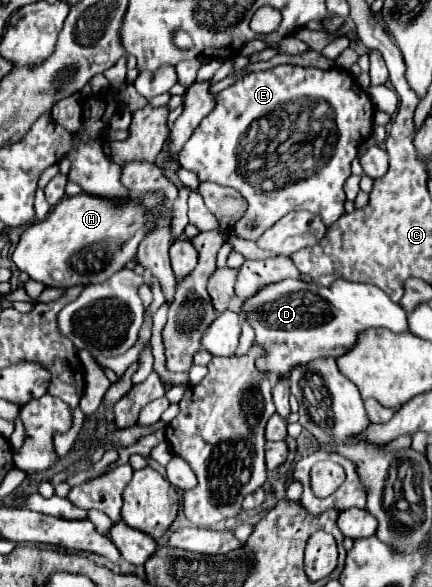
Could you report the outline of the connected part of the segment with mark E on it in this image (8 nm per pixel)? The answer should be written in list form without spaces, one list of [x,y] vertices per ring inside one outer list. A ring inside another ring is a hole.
[[[278,65],[274,69],[268,69],[268,71],[262,71],[262,73],[250,73],[246,75],[244,79],[240,79],[238,83],[234,83],[232,87],[224,89],[222,93],[218,93],[218,107],[214,107],[214,111],[210,115],[206,115],[202,119],[202,123],[194,129],[192,137],[184,143],[182,151],[178,153],[178,161],[184,169],[188,171],[194,171],[198,175],[200,181],[214,181],[222,187],[232,187],[236,189],[248,203],[248,209],[244,213],[244,223],[242,219],[238,219],[230,233],[240,237],[240,239],[250,239],[250,241],[258,241],[260,235],[270,229],[274,223],[278,223],[284,215],[292,213],[292,211],[308,211],[308,213],[314,213],[314,215],[320,215],[320,219],[326,223],[326,225],[332,225],[342,213],[344,213],[344,201],[346,201],[346,195],[344,195],[344,181],[350,177],[350,163],[352,159],[356,157],[356,151],[360,147],[360,143],[364,143],[372,131],[372,115],[374,115],[374,105],[370,101],[370,97],[360,89],[360,85],[356,83],[356,79],[344,71],[344,69],[328,69],[328,71],[322,71],[322,69],[312,69],[312,67],[294,67],[294,65]],[[246,221],[256,221],[256,229],[246,229]]]

